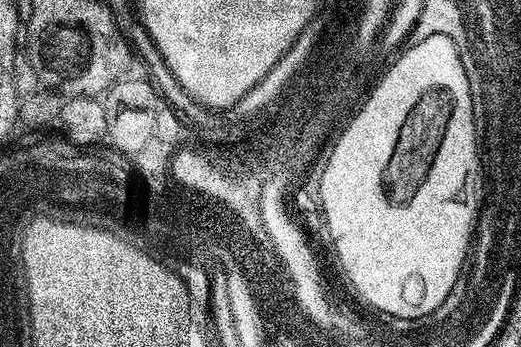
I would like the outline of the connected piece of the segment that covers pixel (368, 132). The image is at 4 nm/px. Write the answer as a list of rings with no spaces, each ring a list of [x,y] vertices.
[[[436,35],[426,37],[424,41],[414,45],[413,48],[406,49],[396,59],[396,63],[381,77],[380,82],[372,88],[370,96],[365,101],[365,108],[358,113],[358,117],[354,117],[354,121],[346,129],[345,137],[342,141],[338,141],[336,146],[336,155],[330,156],[330,165],[327,173],[322,173],[324,178],[324,207],[328,207],[328,220],[334,221],[334,234],[338,236],[339,245],[342,247],[340,252],[344,259],[345,266],[349,267],[353,281],[360,287],[360,291],[368,294],[368,299],[373,299],[377,306],[385,307],[398,311],[399,316],[412,315],[414,318],[422,317],[426,313],[434,313],[434,309],[438,309],[438,305],[442,305],[442,301],[446,301],[446,297],[450,293],[450,289],[454,286],[454,281],[458,279],[458,275],[465,270],[466,260],[468,257],[468,248],[474,239],[474,228],[477,226],[478,220],[478,199],[476,203],[476,174],[482,171],[482,155],[478,150],[478,138],[476,135],[476,127],[474,117],[472,116],[470,85],[467,83],[466,70],[460,64],[459,51],[455,47],[455,42],[448,36]]]

